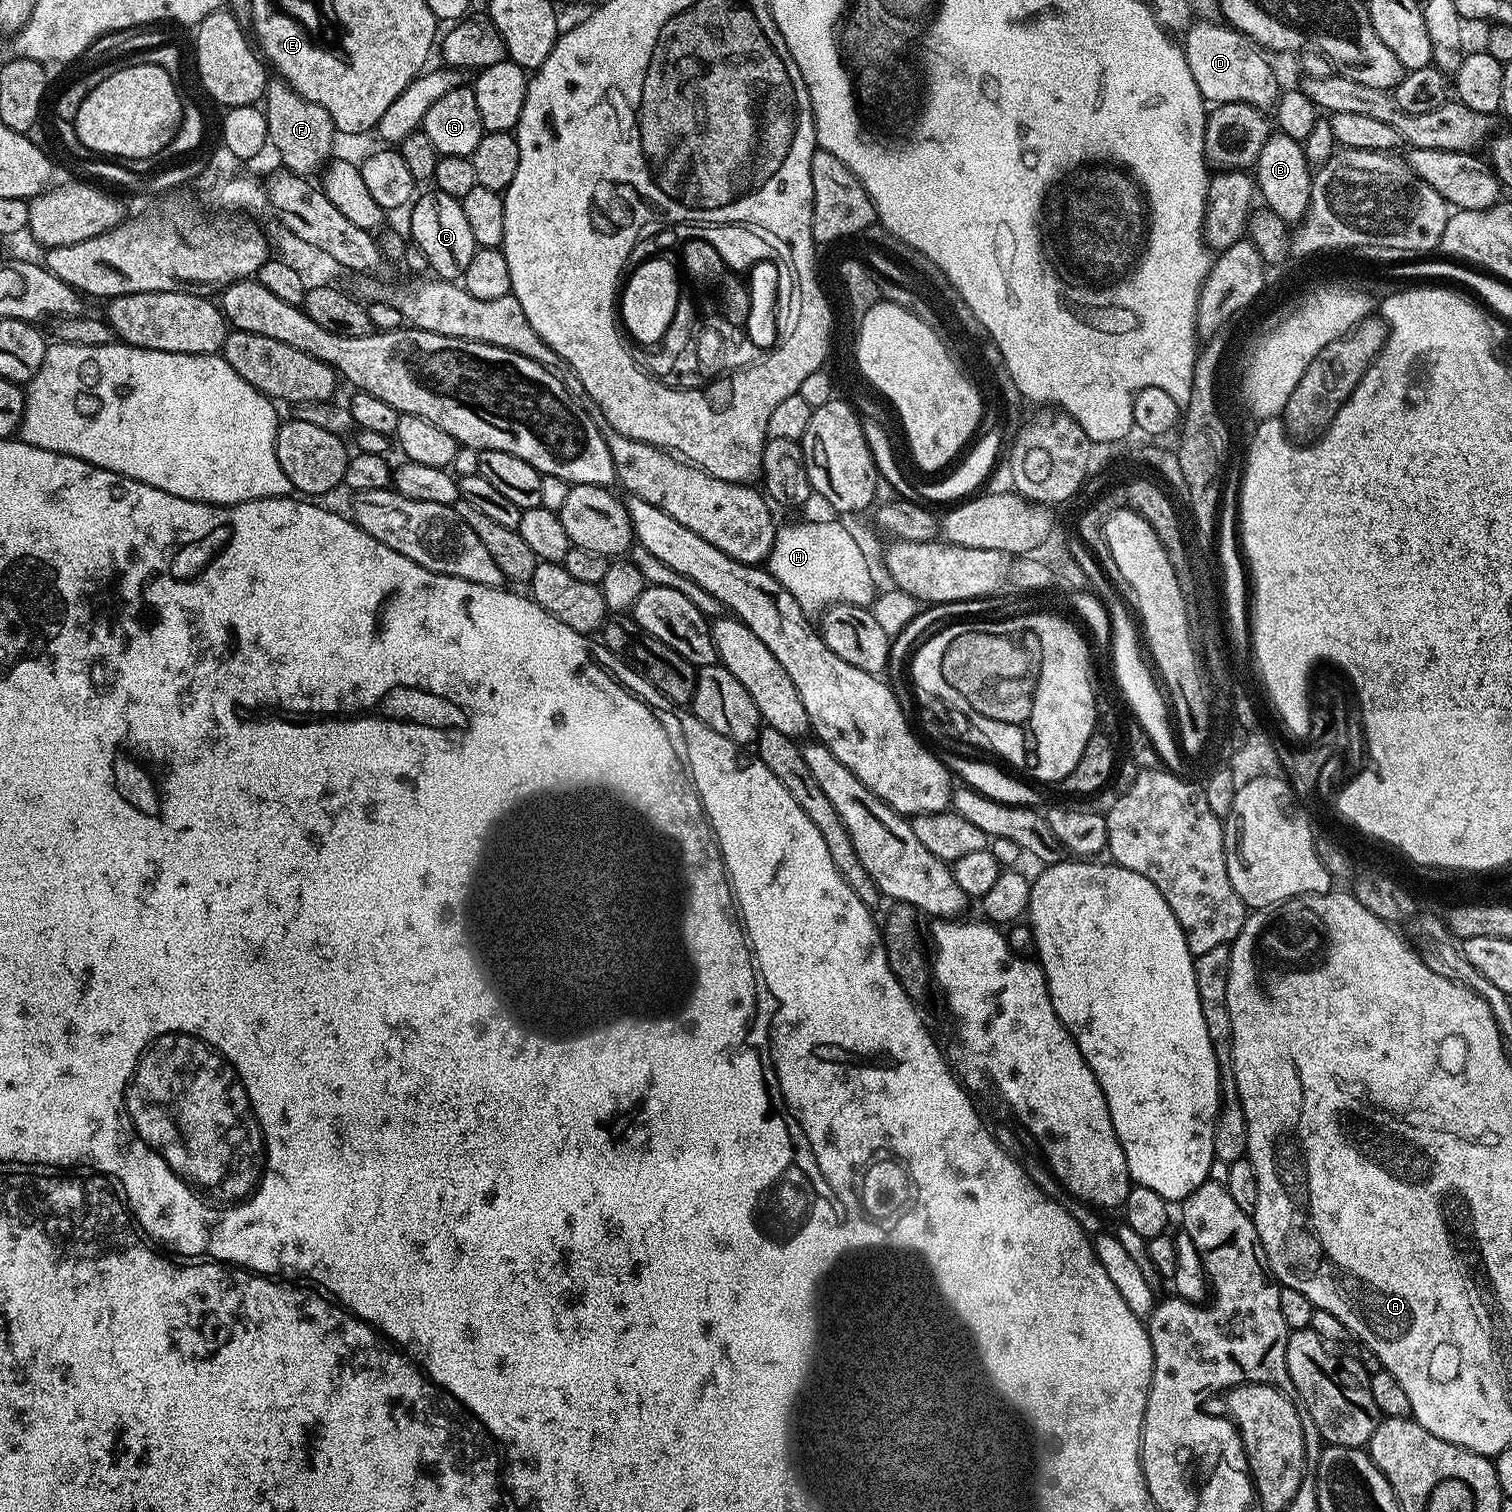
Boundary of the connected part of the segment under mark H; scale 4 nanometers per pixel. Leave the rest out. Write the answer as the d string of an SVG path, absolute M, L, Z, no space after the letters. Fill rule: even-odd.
M805 520L780 527L766 558L767 571L787 590L806 616L828 607L869 607L876 597L870 564L853 534L841 521L818 524Z

